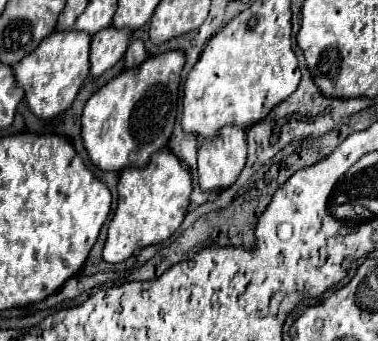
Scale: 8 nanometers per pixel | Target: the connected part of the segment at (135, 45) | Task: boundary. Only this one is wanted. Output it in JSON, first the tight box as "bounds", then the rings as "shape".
{"bounds":[125,39,147,69],"shape":[[[141,39],[131,41],[125,51],[125,69],[133,69],[133,67],[141,65],[145,59],[147,59],[147,51],[145,51],[143,41]]]}

